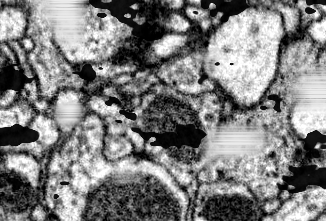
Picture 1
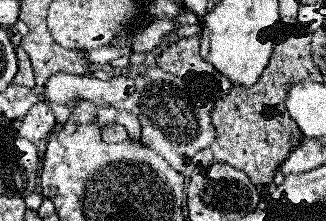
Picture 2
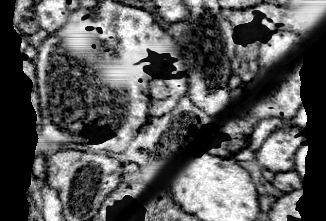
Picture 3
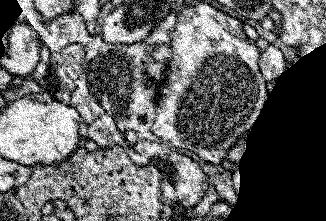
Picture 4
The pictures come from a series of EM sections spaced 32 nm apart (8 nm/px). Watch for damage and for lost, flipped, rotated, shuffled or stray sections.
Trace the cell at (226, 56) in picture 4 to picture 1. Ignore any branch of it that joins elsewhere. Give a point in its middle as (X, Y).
(124, 212)

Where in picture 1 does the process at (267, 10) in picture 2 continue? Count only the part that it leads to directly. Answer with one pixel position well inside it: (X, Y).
(242, 55)

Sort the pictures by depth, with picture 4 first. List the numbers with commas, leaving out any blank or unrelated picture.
4, 3, 2, 1

